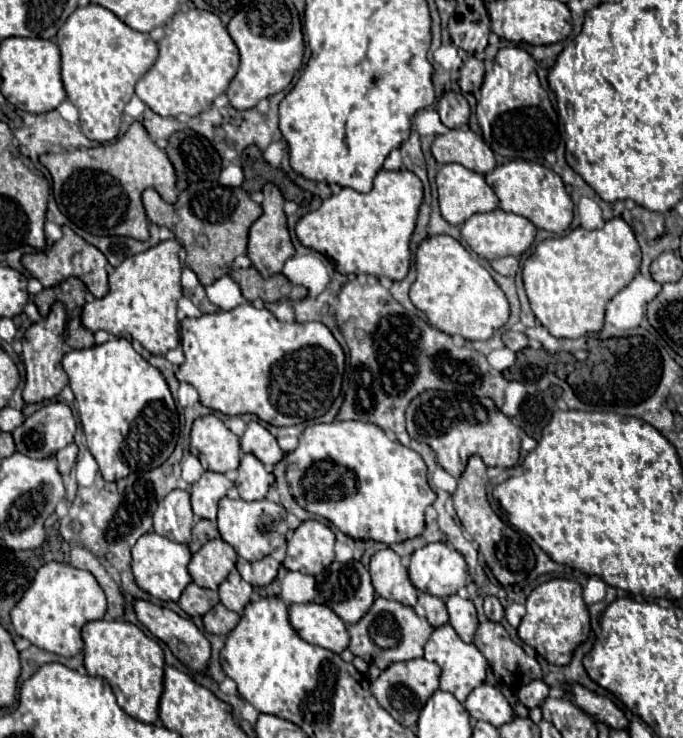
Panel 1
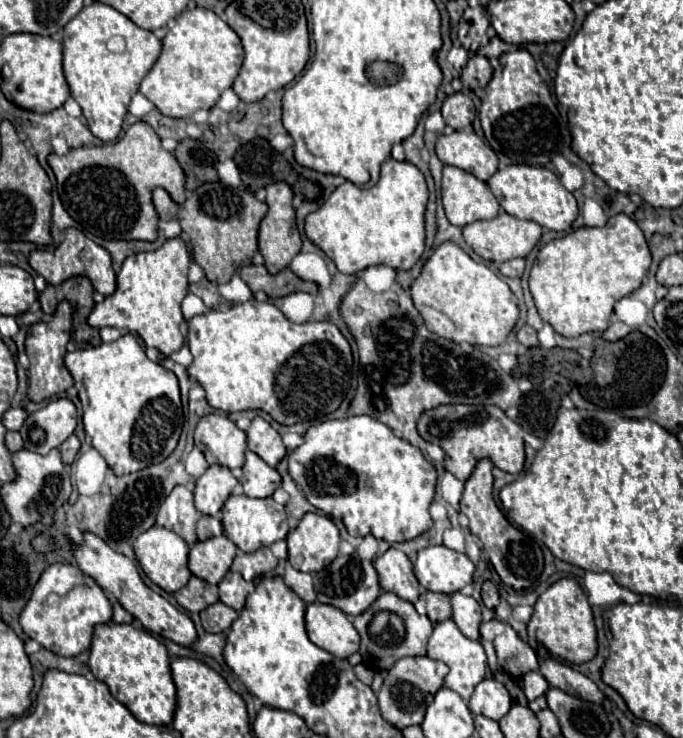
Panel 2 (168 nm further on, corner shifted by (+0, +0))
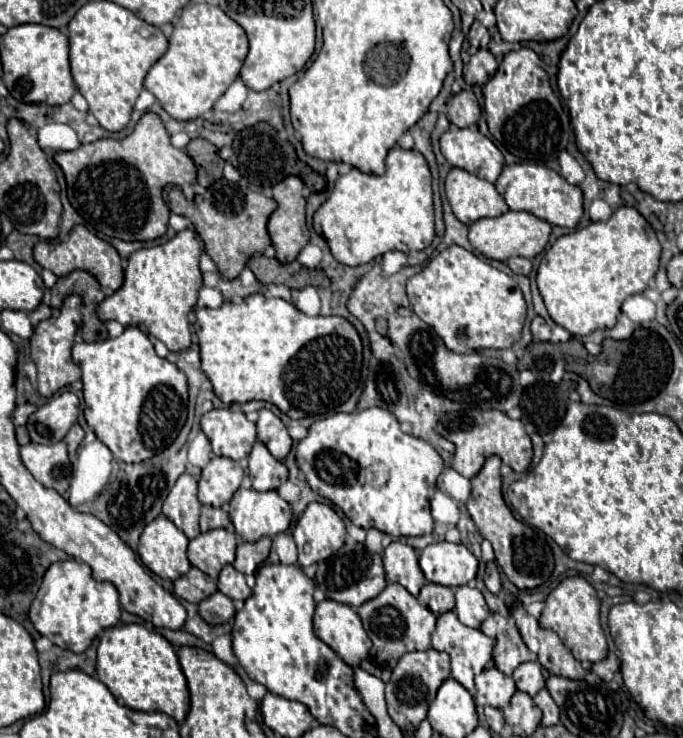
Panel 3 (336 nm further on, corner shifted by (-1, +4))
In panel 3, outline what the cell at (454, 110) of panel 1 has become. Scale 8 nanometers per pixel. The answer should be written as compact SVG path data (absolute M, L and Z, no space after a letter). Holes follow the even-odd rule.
M460 91L446 103L448 121L458 127L470 127L480 119L480 105L472 91Z

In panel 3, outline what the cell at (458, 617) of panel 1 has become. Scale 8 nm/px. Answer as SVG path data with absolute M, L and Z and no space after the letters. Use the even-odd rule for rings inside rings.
M462 585L456 589L456 615L460 619L460 623L464 623L466 627L478 629L480 623L490 615L490 609L482 597L482 593L474 587Z

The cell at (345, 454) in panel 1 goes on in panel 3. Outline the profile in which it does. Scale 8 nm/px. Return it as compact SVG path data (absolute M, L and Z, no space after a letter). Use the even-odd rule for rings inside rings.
M370 407L356 413L336 413L312 423L306 439L302 439L296 447L296 465L304 473L312 491L340 507L356 527L374 527L390 537L416 537L432 533L434 529L430 497L436 491L442 457L426 441L402 433L396 417L382 407Z

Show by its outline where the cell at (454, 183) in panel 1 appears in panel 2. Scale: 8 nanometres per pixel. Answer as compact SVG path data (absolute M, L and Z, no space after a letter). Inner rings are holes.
M451 165L443 169L441 193L447 219L459 227L481 219L495 219L501 209L485 181Z

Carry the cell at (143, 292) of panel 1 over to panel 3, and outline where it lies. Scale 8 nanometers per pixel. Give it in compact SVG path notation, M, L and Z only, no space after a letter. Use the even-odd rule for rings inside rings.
M192 229L176 233L176 237L162 245L134 251L128 257L128 267L124 269L124 285L98 305L98 319L114 319L124 327L142 325L148 335L160 339L170 351L188 349L192 343L188 313L196 305L198 291L202 287L202 275L198 269L200 253L202 249L194 239Z

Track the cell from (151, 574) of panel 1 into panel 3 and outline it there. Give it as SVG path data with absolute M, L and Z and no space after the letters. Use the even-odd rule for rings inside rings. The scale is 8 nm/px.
M164 515L156 517L140 535L138 555L160 579L176 581L192 567L186 557L188 537Z

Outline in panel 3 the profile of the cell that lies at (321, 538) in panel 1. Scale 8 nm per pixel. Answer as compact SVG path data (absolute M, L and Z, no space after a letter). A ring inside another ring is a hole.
M310 503L292 534L298 548L298 565L308 567L328 559L344 545L346 527L332 507Z

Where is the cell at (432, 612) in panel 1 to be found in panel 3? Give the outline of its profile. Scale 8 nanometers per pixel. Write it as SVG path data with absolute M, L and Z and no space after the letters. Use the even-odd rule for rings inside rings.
M426 583L418 595L418 601L424 607L428 607L434 615L442 615L446 611L454 609L454 593L450 587Z

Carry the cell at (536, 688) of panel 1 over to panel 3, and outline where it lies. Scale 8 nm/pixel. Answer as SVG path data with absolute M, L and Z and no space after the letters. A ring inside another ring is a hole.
M524 663L514 671L514 681L518 691L528 693L530 697L534 697L540 689L544 689L544 677L542 677L542 667L540 663Z

